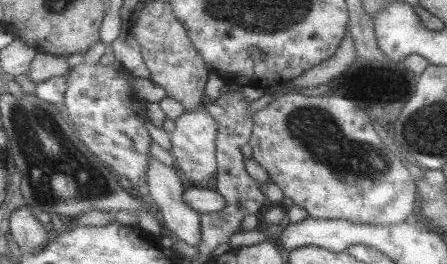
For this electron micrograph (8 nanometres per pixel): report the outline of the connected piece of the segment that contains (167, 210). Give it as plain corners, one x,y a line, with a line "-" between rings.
153,155
149,157
148,186
146,192
154,199
157,208
162,213
166,231
171,231
185,243
198,247
203,240
201,215
184,199
184,191
188,185
181,178
177,168
161,163

